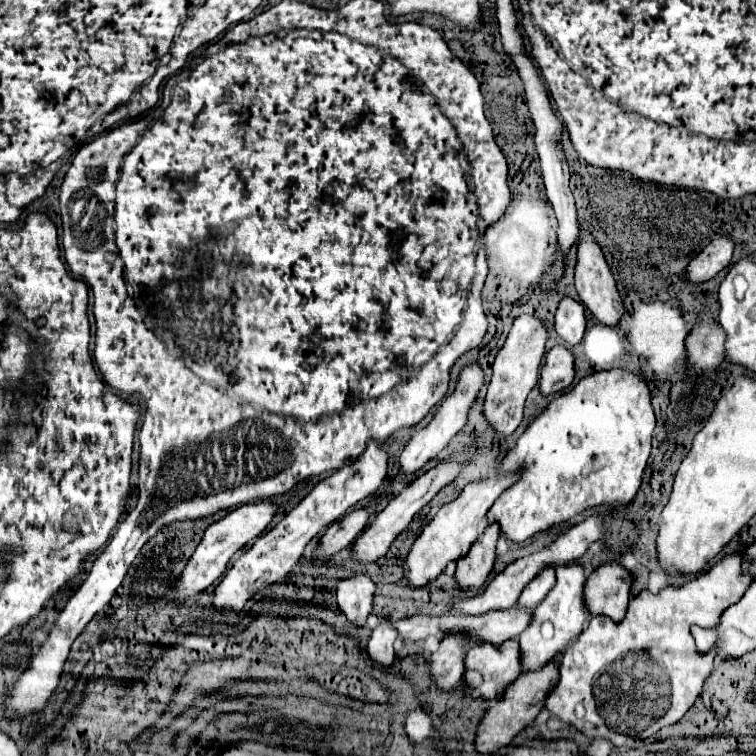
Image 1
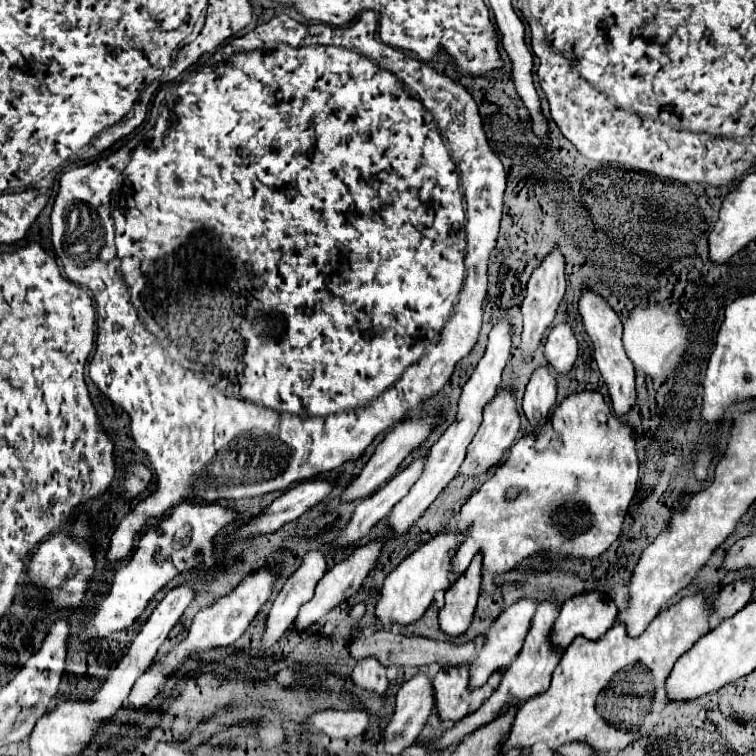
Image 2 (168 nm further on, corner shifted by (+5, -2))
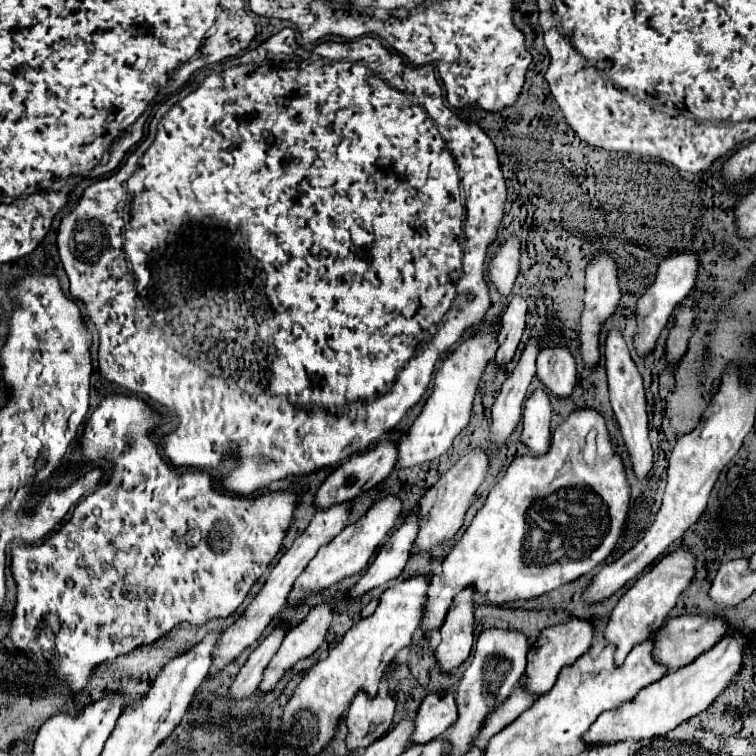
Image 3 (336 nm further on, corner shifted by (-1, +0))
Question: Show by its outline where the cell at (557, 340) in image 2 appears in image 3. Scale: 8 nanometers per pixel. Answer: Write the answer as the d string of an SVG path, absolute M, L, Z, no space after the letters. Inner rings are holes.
M567 344L549 346L537 356L537 376L553 396L569 396L577 382L577 364Z

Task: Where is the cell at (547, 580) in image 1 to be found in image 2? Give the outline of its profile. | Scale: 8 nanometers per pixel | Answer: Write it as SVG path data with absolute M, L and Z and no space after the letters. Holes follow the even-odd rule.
M531 598L519 600L517 604L513 604L507 610L503 610L501 616L491 624L491 628L483 636L483 648L479 650L477 658L469 666L469 688L471 690L477 688L477 686L483 686L493 672L505 672L511 666L515 656L523 648L523 640L525 640L525 636L529 632L535 608L537 608L535 600L531 600Z

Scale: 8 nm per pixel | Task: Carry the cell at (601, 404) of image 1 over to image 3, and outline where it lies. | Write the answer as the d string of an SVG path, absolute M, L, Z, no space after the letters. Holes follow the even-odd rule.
M581 408L581 410L575 410L571 412L553 432L553 438L551 438L551 448L545 456L533 456L533 454L523 454L519 458L515 458L505 476L493 486L493 490L489 492L485 504L479 508L479 512L475 514L473 522L469 524L469 528L463 532L461 540L455 542L455 546L451 548L451 552L447 554L447 558L443 560L443 572L433 576L431 578L431 586L429 586L429 592L427 592L427 598L429 598L429 604L425 606L425 618L423 618L423 624L421 624L421 630L423 632L431 632L433 628L439 628L441 622L443 622L443 616L447 614L447 608L451 606L453 602L453 596L463 590L465 586L475 586L479 592L485 594L485 598L491 602L491 604L509 604L509 602L515 602L515 600L523 600L523 598L537 598L541 594L547 594L571 580L577 580L579 576L591 572L595 566L599 566L615 548L621 532L623 532L623 526L625 526L625 518L627 518L627 510L629 510L629 500L631 500L631 488L629 488L629 482L627 482L627 472L625 472L625 464L621 460L621 456L615 452L615 446L609 438L609 430L607 430L607 422L605 418L595 410L595 408Z

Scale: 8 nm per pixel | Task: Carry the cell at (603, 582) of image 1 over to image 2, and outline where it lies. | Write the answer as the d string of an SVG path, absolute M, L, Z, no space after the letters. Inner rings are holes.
M597 592L573 596L561 606L559 618L555 620L549 642L557 650L565 650L577 636L587 640L601 638L617 618L617 606L607 602Z

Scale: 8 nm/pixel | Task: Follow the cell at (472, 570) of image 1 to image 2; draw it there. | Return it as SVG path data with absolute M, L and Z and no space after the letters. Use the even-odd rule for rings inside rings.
M475 556L471 568L457 578L445 594L445 608L439 612L439 628L449 636L467 632L479 598L481 584L481 556Z

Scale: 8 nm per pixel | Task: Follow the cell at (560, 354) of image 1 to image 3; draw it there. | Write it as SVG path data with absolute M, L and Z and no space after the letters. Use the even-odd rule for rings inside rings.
M537 388L523 408L523 444L535 456L547 454L551 448L551 394L545 388Z

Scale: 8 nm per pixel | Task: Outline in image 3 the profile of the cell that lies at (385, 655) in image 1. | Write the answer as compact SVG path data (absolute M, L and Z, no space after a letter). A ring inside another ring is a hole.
M359 690L347 714L347 728L349 728L347 748L349 750L367 748L373 740L381 738L391 726L393 712L395 700L391 694L383 698L379 694L369 696L365 694L365 690Z

